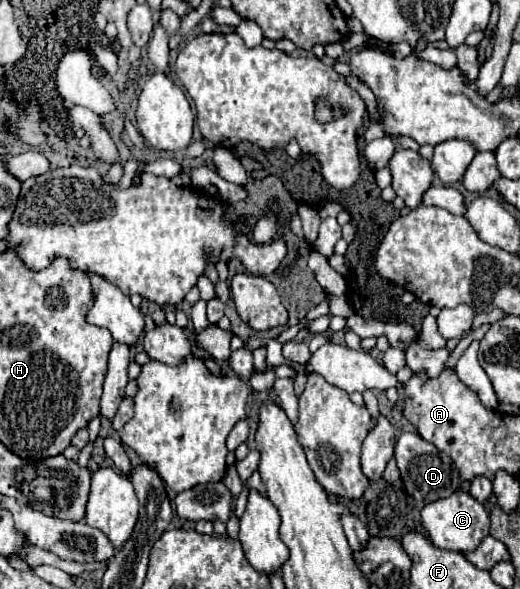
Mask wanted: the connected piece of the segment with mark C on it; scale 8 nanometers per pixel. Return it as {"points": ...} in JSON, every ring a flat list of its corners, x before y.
{"points":[[454,491,446,499,438,499,434,503,424,505,424,509,420,511,420,521,428,533,428,539,438,549,450,549,458,553,476,549,478,543,488,535,488,529,490,529,490,517,484,505,478,503,470,493,464,493,464,491]]}

